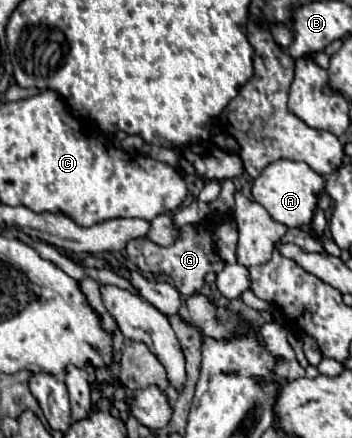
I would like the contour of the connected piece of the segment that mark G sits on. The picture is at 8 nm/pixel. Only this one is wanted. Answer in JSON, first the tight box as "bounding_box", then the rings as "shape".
{"bounding_box":[127,225,223,297],"shape":[[[185,225],[181,229],[181,237],[175,241],[171,247],[159,247],[153,245],[153,241],[147,239],[133,239],[127,245],[127,257],[141,269],[141,271],[151,271],[151,273],[165,273],[173,279],[175,289],[183,297],[191,297],[201,291],[203,287],[203,277],[207,273],[219,273],[223,269],[221,257],[215,253],[213,243],[211,243],[211,229],[207,225]]]}

